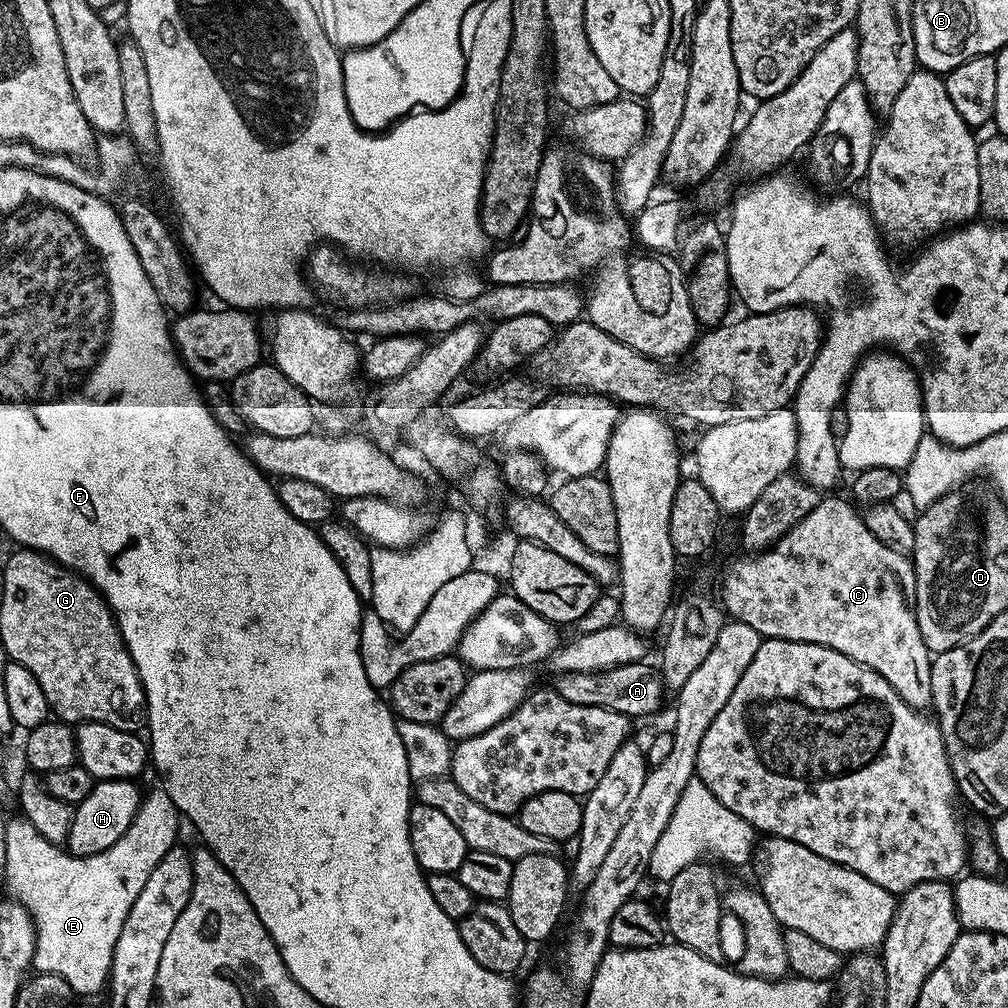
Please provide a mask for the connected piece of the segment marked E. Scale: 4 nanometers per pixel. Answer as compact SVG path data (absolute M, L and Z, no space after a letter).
M162 786L146 792L134 822L126 833L113 846L99 854L88 856L73 856L42 837L22 814L15 815L2 828L6 834L6 862L2 865L2 872L7 895L23 905L36 924L36 949L32 955L31 967L36 972L49 972L58 974L58 978L66 978L77 997L92 996L100 991L103 993L112 974L112 959L118 934L122 934L122 926L129 916L130 906L141 893L150 871L165 857L167 850L177 845L176 838L182 818L173 799Z

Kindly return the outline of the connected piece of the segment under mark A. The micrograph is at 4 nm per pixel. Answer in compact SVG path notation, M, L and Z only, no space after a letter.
M648 662L623 664L601 672L566 672L555 677L555 691L566 702L578 702L578 706L602 706L629 718L652 716L664 704L664 677Z

